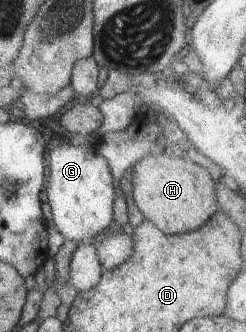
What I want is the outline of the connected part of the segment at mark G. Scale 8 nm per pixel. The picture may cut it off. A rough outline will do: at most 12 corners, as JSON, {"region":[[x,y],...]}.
{"region":[[95,145],[46,153],[47,203],[64,240],[112,223],[113,178]]}

